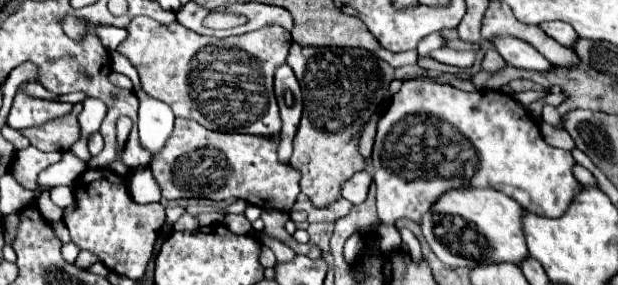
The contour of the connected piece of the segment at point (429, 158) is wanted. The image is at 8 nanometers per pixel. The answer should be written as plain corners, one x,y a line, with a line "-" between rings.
429,79
405,81
395,93
393,101
377,123
371,163
375,173
373,179
377,183
377,215
381,221
377,233
381,237
383,253
391,253
395,249
395,221
399,217
419,221
423,211
427,211
449,189
493,187
537,215
559,217
565,213
569,201
575,199
575,193
581,187
581,183
571,173
575,163
573,155
569,151
547,145
535,119
511,95
493,89
465,93
451,85

